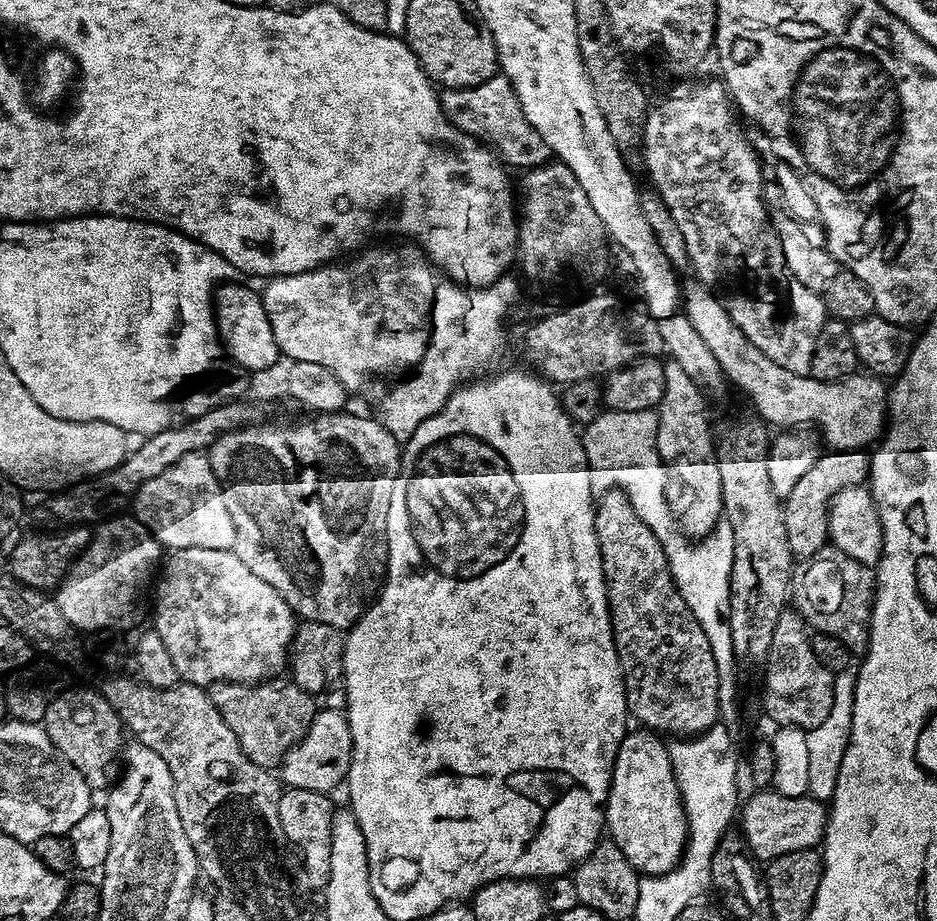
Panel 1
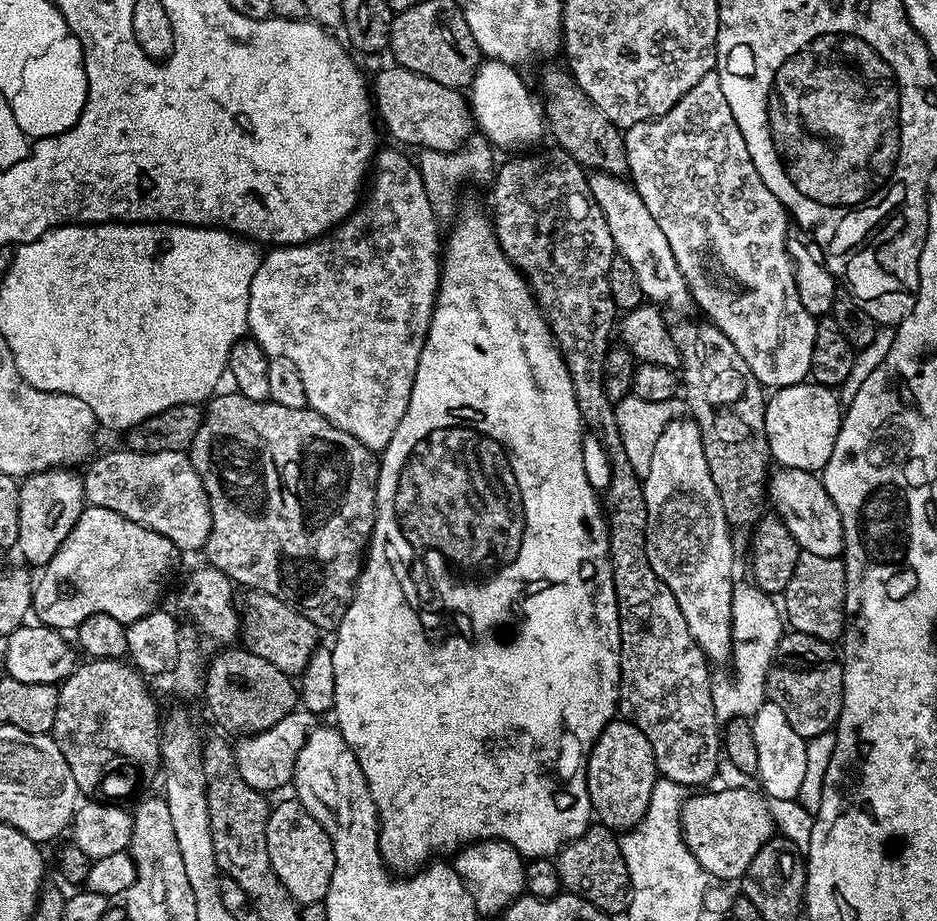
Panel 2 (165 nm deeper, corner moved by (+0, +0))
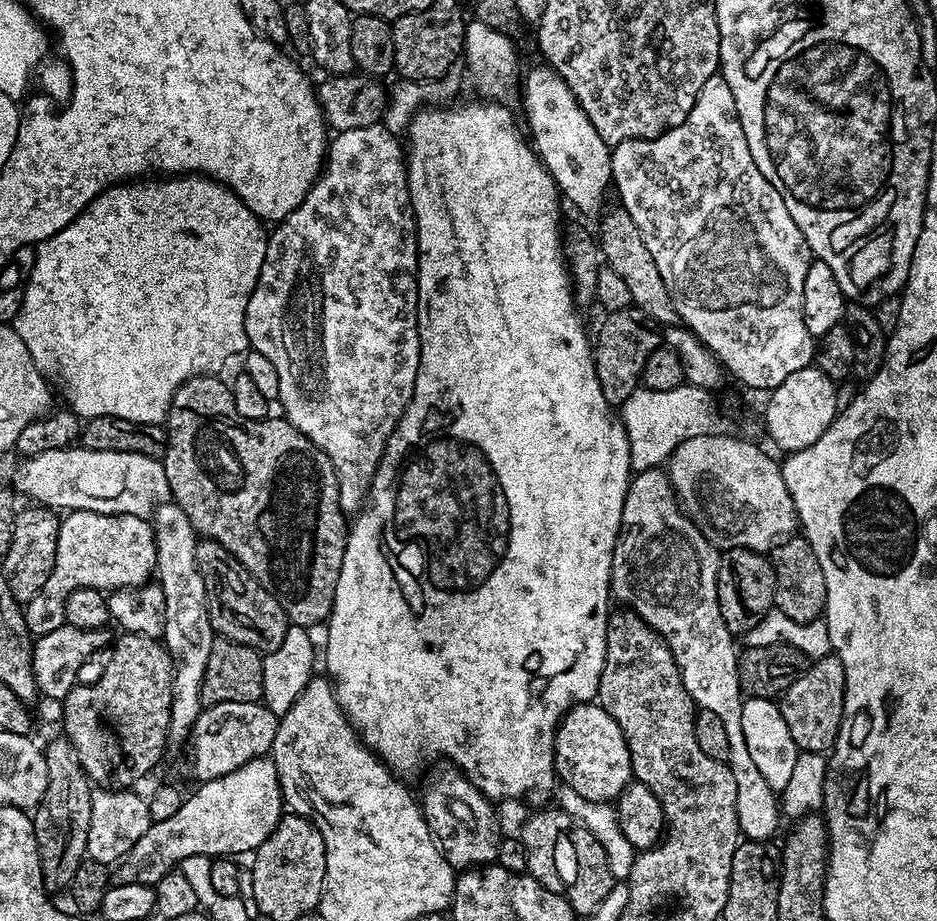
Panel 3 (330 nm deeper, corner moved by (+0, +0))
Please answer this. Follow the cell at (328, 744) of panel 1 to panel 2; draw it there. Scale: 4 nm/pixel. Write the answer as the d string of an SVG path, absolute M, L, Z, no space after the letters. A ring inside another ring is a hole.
M297 710L286 714L282 722L274 722L274 726L266 730L241 735L237 739L240 741L235 741L234 744L238 774L250 787L257 788L259 792L265 794L271 794L275 788L289 787L292 784L298 750L302 750L306 738L317 724L317 717L311 712Z

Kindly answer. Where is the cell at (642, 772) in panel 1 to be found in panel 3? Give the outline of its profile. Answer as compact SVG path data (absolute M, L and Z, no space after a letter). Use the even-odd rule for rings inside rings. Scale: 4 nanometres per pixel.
M599 703L575 705L561 720L556 729L556 775L567 788L599 804L619 800L625 788L633 783L632 759L622 726Z

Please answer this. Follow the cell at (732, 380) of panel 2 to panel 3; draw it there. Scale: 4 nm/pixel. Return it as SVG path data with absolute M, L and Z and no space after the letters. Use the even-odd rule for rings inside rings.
M622 206L615 207L612 209L609 207L599 217L601 218L600 238L598 237L599 255L626 282L632 303L639 311L644 312L657 325L679 325L680 316L674 310L674 302L666 290L666 282L662 282L662 274L658 274L658 266L654 266L654 258L650 258L650 250L646 250L646 242L642 242L642 234L638 226L634 226L634 218L630 218L630 214Z

